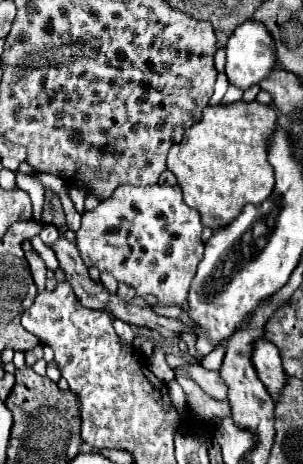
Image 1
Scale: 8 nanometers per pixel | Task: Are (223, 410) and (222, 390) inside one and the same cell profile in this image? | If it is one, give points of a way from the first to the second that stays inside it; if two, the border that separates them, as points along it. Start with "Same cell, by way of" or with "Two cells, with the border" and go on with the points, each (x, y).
Two cells, with the border (178, 370), (184, 370), (187, 374), (190, 374), (192, 379), (204, 390), (204, 393), (209, 395), (209, 398), (216, 401), (227, 400)

